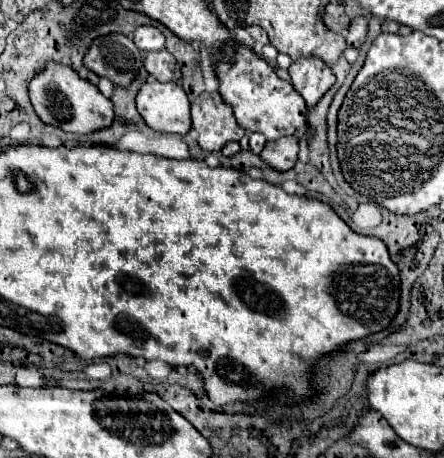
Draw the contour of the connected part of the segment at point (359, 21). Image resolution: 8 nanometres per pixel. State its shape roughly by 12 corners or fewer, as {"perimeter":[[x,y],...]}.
{"perimeter":[[353,18],[347,32],[347,44],[361,48],[367,36],[367,20]]}

